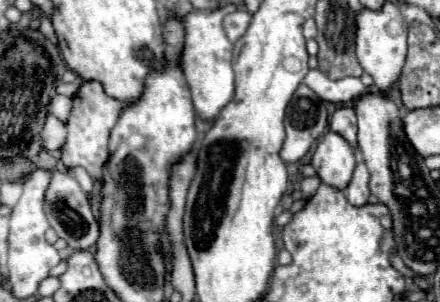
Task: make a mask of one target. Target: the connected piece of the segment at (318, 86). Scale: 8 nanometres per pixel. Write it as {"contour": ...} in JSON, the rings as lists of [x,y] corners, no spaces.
{"contour":[[[312,69],[306,77],[304,83],[324,101],[330,101],[334,105],[348,105],[360,99],[362,95],[368,93],[368,87],[362,85],[360,79],[356,77],[344,77],[338,81],[332,81],[328,75],[324,75],[318,69]]]}

